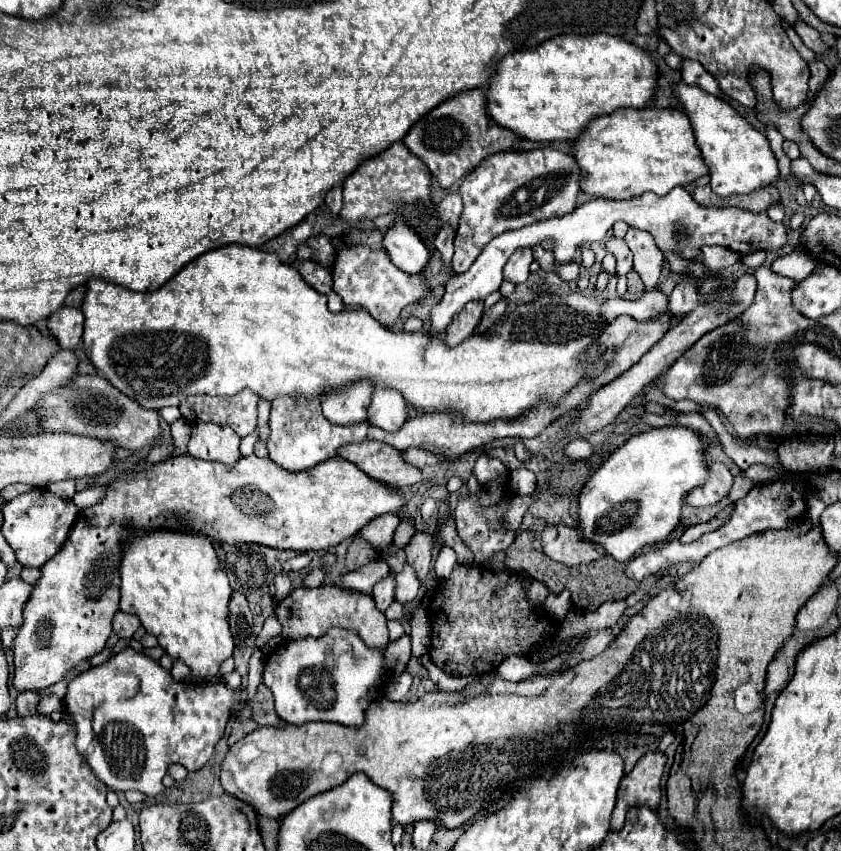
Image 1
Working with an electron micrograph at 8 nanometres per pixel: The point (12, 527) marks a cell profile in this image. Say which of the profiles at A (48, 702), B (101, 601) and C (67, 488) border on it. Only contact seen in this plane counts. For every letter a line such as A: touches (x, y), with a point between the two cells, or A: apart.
A: apart
B: touches (64, 540)
C: touches (57, 495)

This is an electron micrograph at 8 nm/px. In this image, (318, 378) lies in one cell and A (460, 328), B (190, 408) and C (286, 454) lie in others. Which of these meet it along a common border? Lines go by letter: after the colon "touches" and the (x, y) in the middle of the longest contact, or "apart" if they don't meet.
A: touches (458, 344)
B: touches (221, 396)
C: touches (296, 398)

